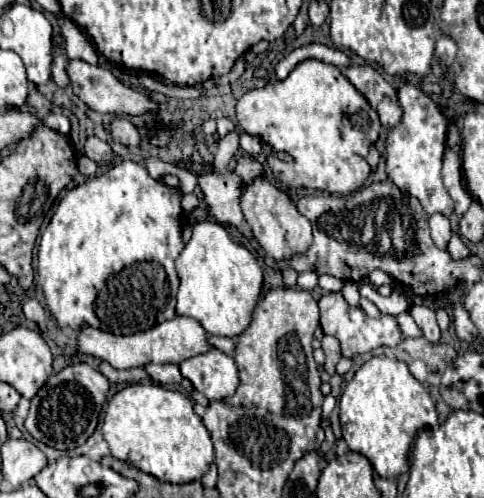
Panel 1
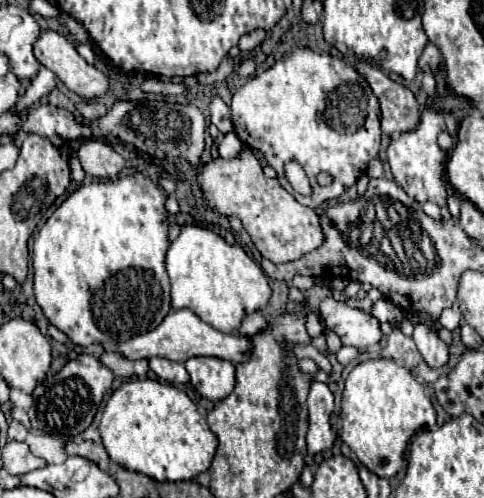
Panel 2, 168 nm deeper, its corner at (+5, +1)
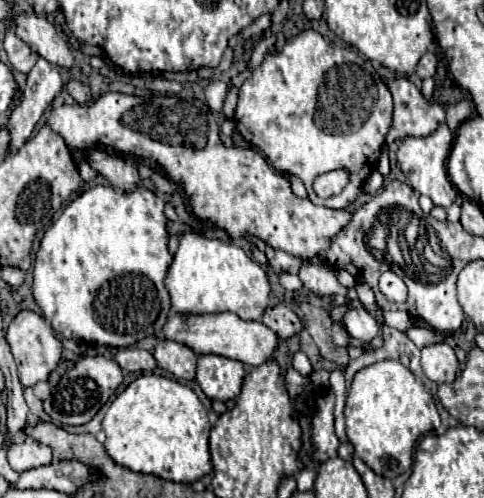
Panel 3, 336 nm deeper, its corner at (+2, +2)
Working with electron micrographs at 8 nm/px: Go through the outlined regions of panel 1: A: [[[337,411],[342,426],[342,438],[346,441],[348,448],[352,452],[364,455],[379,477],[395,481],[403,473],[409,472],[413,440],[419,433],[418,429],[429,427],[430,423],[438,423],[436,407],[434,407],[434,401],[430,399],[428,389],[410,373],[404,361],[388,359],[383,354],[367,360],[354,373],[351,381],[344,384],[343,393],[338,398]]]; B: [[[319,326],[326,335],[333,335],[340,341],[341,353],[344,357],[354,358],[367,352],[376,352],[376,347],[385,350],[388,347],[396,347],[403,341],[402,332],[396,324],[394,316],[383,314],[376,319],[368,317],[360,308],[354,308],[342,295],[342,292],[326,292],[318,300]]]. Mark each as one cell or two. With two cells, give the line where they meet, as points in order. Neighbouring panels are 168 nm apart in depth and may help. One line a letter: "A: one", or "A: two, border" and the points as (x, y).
A: one
B: one

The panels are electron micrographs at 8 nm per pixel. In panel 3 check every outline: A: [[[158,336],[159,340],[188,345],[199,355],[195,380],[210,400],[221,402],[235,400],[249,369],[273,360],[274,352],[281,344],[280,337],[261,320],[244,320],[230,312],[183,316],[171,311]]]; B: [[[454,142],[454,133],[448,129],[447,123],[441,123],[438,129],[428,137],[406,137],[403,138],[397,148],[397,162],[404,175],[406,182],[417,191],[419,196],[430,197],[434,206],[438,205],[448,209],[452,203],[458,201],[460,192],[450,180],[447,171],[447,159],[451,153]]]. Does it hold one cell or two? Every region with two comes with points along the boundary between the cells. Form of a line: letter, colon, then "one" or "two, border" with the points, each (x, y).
A: two, border (199, 356), (205, 353), (221, 354), (239, 360), (248, 369)
B: one

